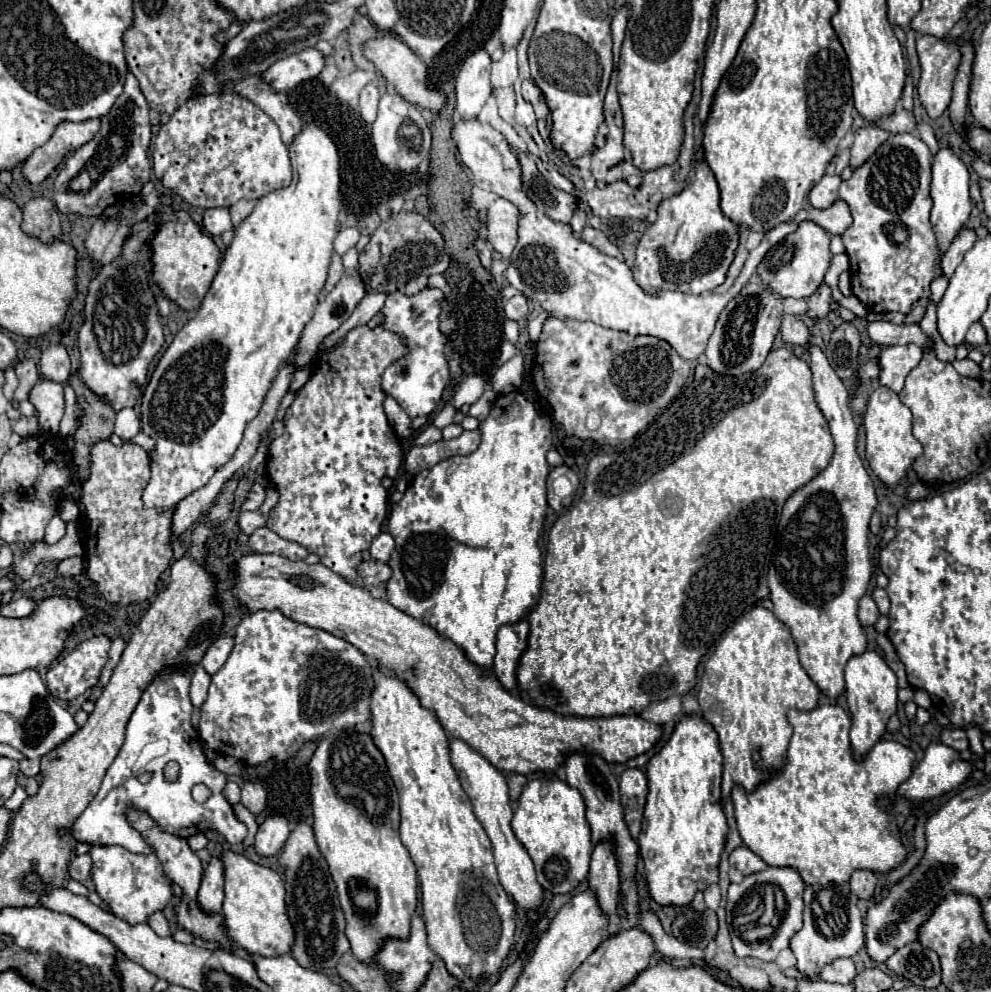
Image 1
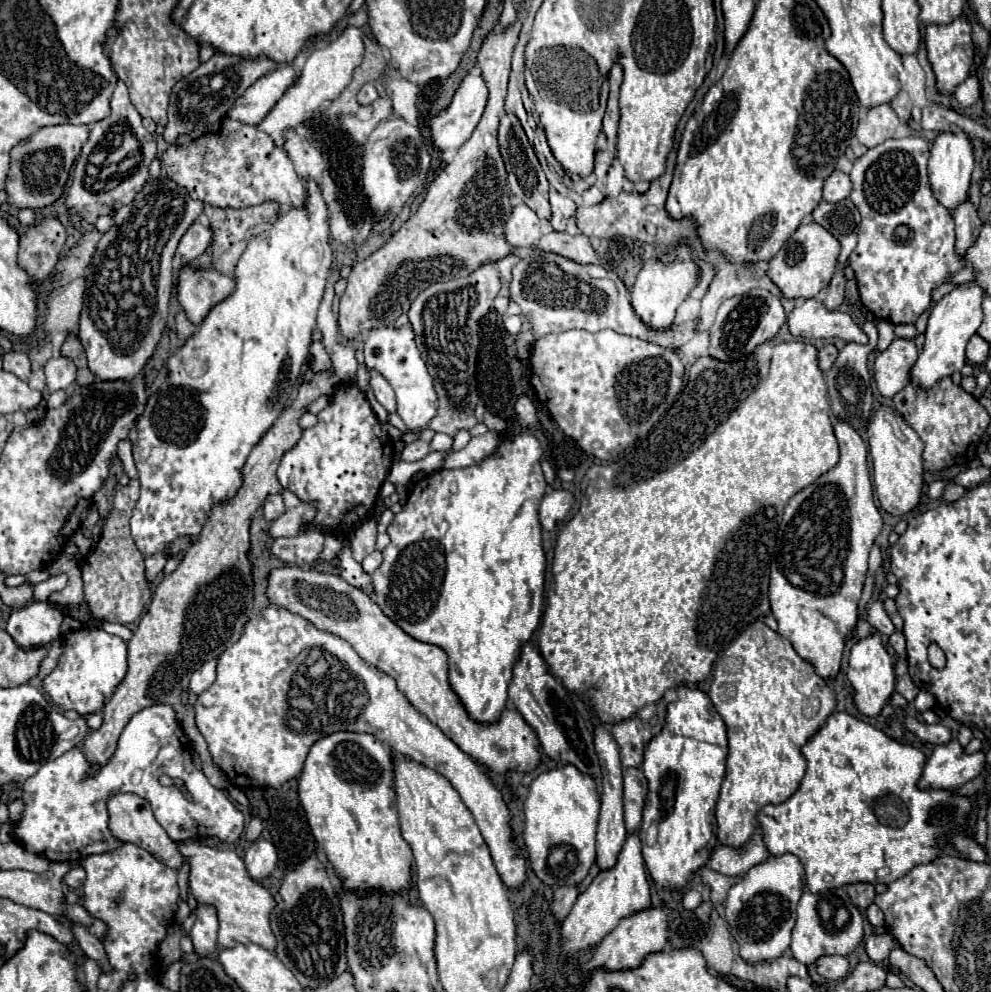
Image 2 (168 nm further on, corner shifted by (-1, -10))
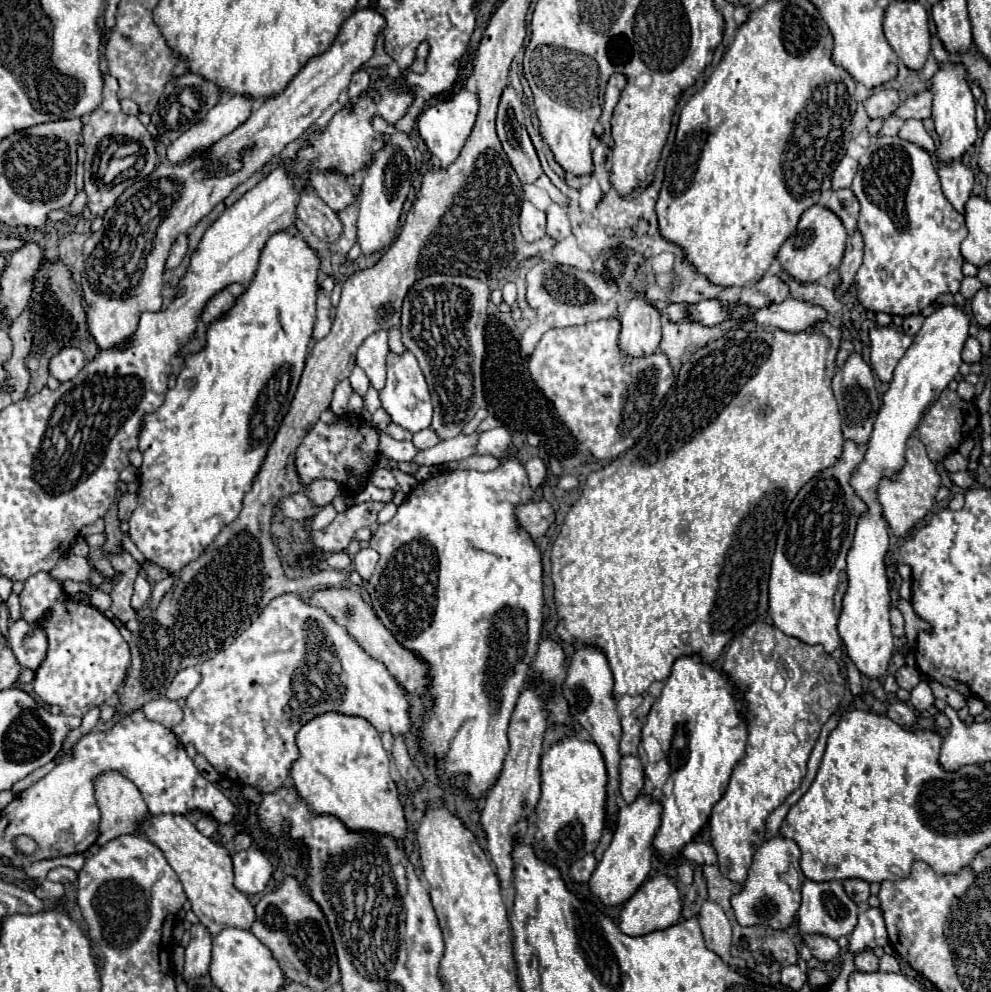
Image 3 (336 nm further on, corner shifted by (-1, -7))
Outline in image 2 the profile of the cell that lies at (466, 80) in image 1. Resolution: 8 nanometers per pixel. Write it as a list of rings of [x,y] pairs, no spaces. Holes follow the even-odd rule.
[[[475,66],[473,70],[469,70],[469,74],[463,78],[463,82],[459,84],[451,104],[443,110],[439,110],[437,114],[433,114],[429,118],[429,130],[431,130],[431,140],[433,144],[443,152],[443,150],[453,150],[453,148],[459,148],[463,146],[469,138],[471,138],[471,132],[475,130],[475,126],[479,124],[481,120],[481,114],[483,114],[483,108],[487,104],[487,86],[481,78],[481,70]]]

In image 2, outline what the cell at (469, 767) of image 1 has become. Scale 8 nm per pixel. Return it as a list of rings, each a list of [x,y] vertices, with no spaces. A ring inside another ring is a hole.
[[[275,604],[267,606],[257,616],[253,616],[245,626],[243,636],[219,656],[217,678],[211,684],[211,688],[207,688],[197,696],[193,708],[195,708],[195,726],[207,740],[213,762],[227,776],[231,776],[229,780],[235,786],[241,788],[247,786],[281,788],[287,780],[297,778],[303,770],[311,744],[317,742],[321,736],[339,730],[367,732],[377,736],[393,752],[439,772],[451,782],[451,786],[459,792],[461,800],[473,814],[505,886],[517,888],[523,884],[525,860],[517,858],[517,846],[513,842],[513,830],[509,826],[509,808],[505,806],[501,792],[479,770],[479,766],[463,750],[459,750],[457,744],[451,742],[451,738],[447,738],[427,716],[423,716],[411,706],[411,702],[395,686],[395,680],[391,676],[361,660],[359,654],[343,638],[325,630],[317,630],[303,616],[293,614],[287,608],[279,608]],[[303,650],[305,650],[305,662],[303,668],[299,668],[297,656]]]

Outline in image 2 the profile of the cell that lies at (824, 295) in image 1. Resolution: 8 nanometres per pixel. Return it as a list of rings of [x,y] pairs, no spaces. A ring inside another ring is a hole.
[[[847,262],[845,264],[839,264],[837,272],[833,274],[831,278],[831,284],[829,284],[829,296],[823,300],[823,304],[827,306],[827,310],[835,310],[837,306],[843,304],[843,298],[845,298],[845,268],[847,268]]]

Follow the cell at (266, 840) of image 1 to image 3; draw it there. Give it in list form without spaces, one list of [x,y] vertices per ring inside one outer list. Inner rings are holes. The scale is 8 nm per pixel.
[[[249,847],[245,851],[235,853],[233,867],[235,867],[235,885],[239,891],[247,895],[261,893],[273,873],[269,859],[257,847]]]

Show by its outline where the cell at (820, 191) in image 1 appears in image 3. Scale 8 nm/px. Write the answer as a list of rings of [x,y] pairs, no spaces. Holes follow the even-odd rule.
[[[845,157],[837,165],[837,169],[835,169],[833,177],[831,177],[831,191],[839,191],[839,189],[851,187],[851,181],[853,181],[855,173],[857,173],[857,161],[851,159],[851,157]]]

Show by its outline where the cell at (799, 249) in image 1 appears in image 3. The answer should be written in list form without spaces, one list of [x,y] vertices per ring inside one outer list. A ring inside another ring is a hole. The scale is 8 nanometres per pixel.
[[[813,205],[803,213],[795,233],[781,245],[777,253],[777,261],[783,267],[783,271],[787,271],[795,281],[815,283],[839,267],[845,241],[847,241],[847,233],[839,217],[835,217],[835,213],[831,213],[823,205]]]

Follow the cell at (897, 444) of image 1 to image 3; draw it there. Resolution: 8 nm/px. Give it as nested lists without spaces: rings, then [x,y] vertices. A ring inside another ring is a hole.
[[[911,435],[907,441],[903,469],[897,471],[895,477],[883,477],[879,483],[879,489],[877,489],[879,503],[883,507],[883,515],[895,537],[905,537],[907,531],[931,511],[933,497],[939,489],[939,483],[941,483],[941,477],[937,473],[935,463],[929,461],[923,443],[915,435]]]

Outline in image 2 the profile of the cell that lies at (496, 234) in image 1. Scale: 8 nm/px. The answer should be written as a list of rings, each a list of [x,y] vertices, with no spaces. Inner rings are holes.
[[[517,204],[505,224],[505,238],[517,248],[535,246],[541,238],[541,218],[527,204]]]

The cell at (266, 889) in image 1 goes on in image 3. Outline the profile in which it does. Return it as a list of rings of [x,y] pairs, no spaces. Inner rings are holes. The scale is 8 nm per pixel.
[[[181,815],[151,817],[143,825],[143,831],[147,833],[149,841],[153,841],[163,851],[169,865],[179,875],[185,895],[193,905],[193,913],[199,917],[199,921],[209,929],[213,937],[217,937],[227,927],[235,927],[241,931],[251,929],[251,925],[255,923],[255,907],[251,905],[249,895],[245,895],[233,885],[233,863],[225,847],[201,835],[195,829],[195,825]]]

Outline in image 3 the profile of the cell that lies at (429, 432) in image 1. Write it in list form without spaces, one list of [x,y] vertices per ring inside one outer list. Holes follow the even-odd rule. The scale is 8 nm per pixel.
[[[379,433],[379,435],[381,435],[381,441],[379,441],[381,455],[385,455],[389,459],[395,459],[397,463],[413,461],[413,457],[419,453],[419,449],[411,441],[395,441],[385,433]]]

